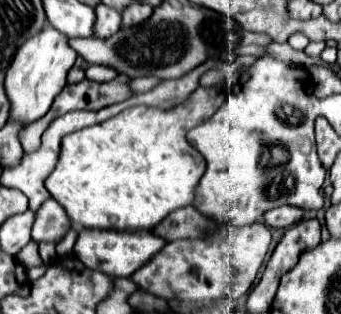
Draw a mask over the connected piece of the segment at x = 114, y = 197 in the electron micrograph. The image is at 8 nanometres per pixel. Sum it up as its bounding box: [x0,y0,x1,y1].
[45,86,225,230]

